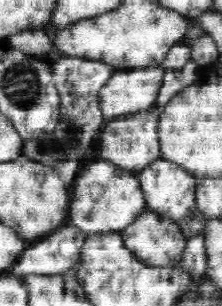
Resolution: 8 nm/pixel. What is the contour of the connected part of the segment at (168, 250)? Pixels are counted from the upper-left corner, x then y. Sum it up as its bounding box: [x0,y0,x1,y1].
[119,210,187,267]

